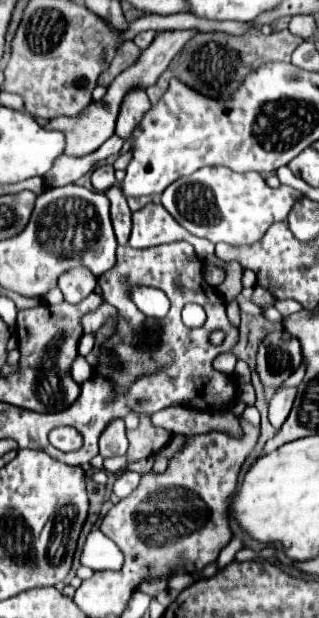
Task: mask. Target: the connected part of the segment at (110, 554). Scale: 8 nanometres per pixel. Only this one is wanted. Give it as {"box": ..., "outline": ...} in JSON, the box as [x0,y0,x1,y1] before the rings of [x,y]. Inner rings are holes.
{"box":[81,529,123,571],"outline":[[[95,529],[89,533],[85,541],[85,547],[81,553],[81,565],[91,567],[93,571],[121,569],[123,553],[109,537],[105,537],[99,529]]]}

